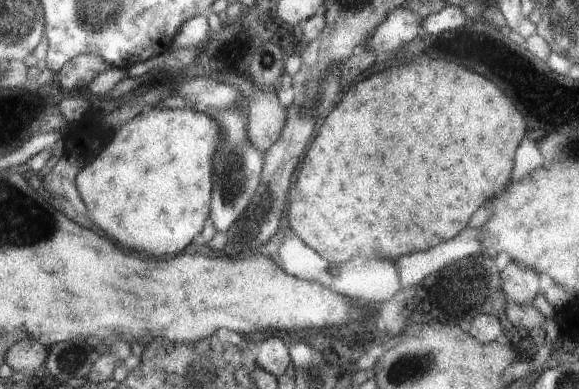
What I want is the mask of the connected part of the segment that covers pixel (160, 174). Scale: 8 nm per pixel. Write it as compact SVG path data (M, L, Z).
M187 103L181 107L144 108L118 128L112 138L102 145L95 160L84 166L76 176L78 193L91 210L89 218L127 248L143 250L153 256L173 256L183 252L209 222L213 198L213 158L221 148L223 138L224 130L216 118Z

